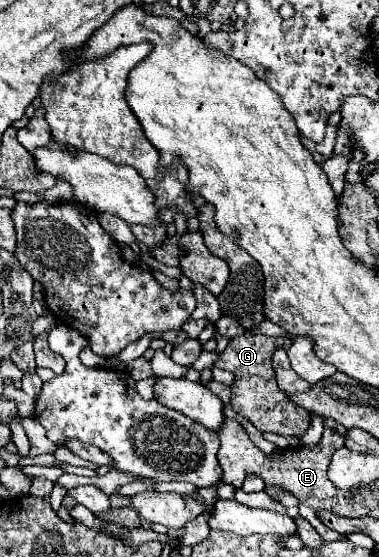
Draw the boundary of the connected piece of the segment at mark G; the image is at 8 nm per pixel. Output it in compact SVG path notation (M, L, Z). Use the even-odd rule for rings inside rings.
M246 332L242 336L236 336L234 340L228 342L226 350L218 356L216 368L230 370L236 380L232 384L232 406L236 408L238 414L248 418L260 432L276 432L284 436L302 436L308 426L310 426L310 412L304 408L298 408L296 404L290 404L288 396L278 388L274 380L274 370L272 370L272 352L278 348L290 346L290 338L270 338L266 334L252 334Z

